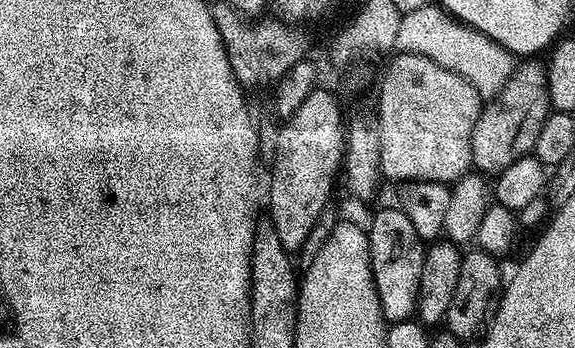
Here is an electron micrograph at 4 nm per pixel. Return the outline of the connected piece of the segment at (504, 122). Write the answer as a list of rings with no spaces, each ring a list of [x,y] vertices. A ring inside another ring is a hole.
[[[529,58],[518,63],[513,69],[511,78],[482,107],[479,118],[475,122],[475,130],[471,134],[472,167],[481,174],[496,174],[507,170],[511,162],[530,155],[535,146],[535,138],[539,138],[539,130],[543,130],[543,122],[551,111],[549,102],[548,74],[544,63],[536,64],[536,59]]]

